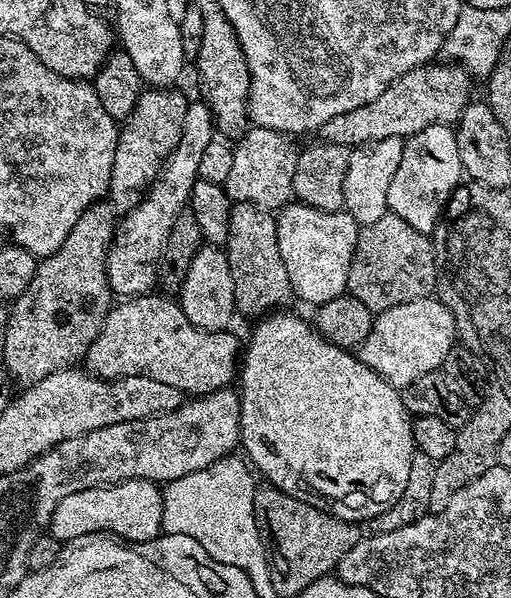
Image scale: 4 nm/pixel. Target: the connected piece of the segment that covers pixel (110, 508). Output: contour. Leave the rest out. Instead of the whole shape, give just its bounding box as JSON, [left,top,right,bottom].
[50,478,164,544]

